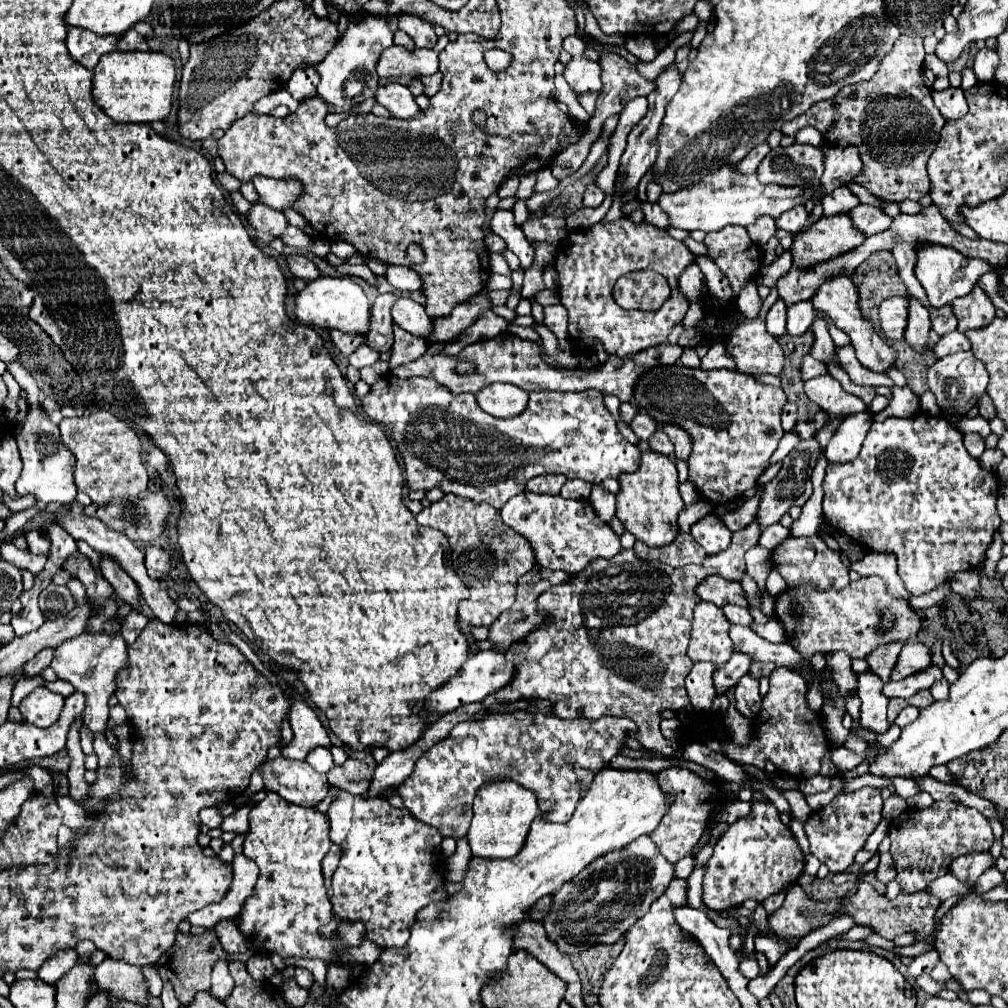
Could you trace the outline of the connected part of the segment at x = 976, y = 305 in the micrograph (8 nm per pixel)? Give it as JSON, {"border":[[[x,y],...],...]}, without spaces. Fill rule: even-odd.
{"border":[[[978,285],[966,297],[960,297],[954,305],[954,315],[958,319],[958,331],[966,333],[972,329],[982,329],[990,325],[996,317],[996,307],[992,305],[990,297]]]}

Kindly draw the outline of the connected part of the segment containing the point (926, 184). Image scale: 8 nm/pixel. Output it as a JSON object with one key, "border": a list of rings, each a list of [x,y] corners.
{"border":[[[900,35],[898,41],[894,43],[894,49],[882,59],[878,73],[870,81],[848,85],[834,99],[826,99],[826,101],[820,101],[818,105],[812,105],[802,117],[794,117],[794,121],[788,121],[786,125],[782,125],[782,133],[794,135],[802,127],[812,125],[824,135],[826,145],[838,145],[838,147],[856,145],[864,163],[864,173],[856,179],[858,185],[866,187],[870,193],[886,201],[906,201],[906,199],[918,201],[930,191],[930,177],[926,171],[926,163],[946,123],[920,77],[924,55],[926,53],[924,53],[920,37]]]}

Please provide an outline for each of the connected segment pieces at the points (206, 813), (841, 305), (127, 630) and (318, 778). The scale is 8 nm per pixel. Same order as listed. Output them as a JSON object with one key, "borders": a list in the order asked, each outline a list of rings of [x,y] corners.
{"borders":[[[[208,807],[208,809],[202,809],[202,811],[200,811],[200,821],[202,821],[204,825],[208,825],[210,829],[214,829],[214,827],[220,827],[222,815],[218,813],[216,807]]],[[[848,277],[826,279],[822,283],[822,287],[816,291],[816,295],[812,297],[812,303],[814,303],[814,309],[828,313],[828,317],[834,321],[834,325],[850,335],[852,345],[856,349],[856,357],[866,369],[870,369],[874,373],[886,373],[888,369],[892,369],[896,365],[898,357],[896,357],[894,347],[888,343],[888,339],[884,339],[874,329],[872,321],[866,321],[866,317],[862,317],[862,313],[858,313],[858,289],[854,289],[854,283]]],[[[136,609],[124,619],[120,631],[122,631],[122,635],[124,635],[124,639],[126,639],[128,645],[132,645],[132,643],[136,641],[136,637],[142,633],[142,629],[146,627],[148,621],[150,621],[150,619],[148,619],[146,615],[142,615],[140,611],[136,611]]],[[[282,755],[260,765],[264,789],[278,793],[282,799],[300,805],[316,807],[328,795],[328,779],[314,771],[306,761],[284,759]]]]}

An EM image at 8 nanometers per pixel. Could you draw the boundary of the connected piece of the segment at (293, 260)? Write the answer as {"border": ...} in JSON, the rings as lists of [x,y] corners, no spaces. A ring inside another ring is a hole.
{"border":[[[294,253],[294,255],[284,255],[284,257],[286,257],[288,269],[292,271],[294,277],[300,277],[304,281],[314,281],[314,277],[320,277],[316,265],[310,259],[306,259],[304,255]]]}

